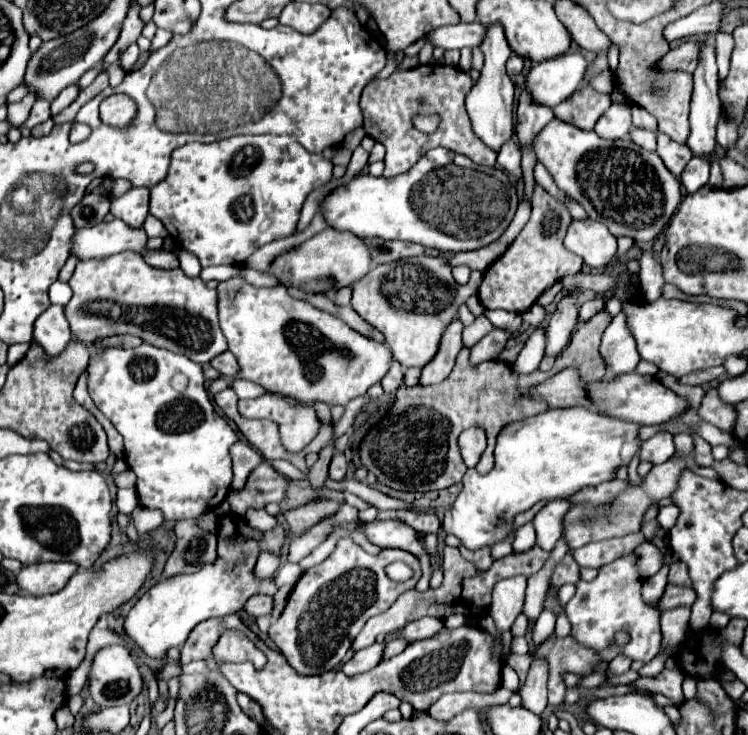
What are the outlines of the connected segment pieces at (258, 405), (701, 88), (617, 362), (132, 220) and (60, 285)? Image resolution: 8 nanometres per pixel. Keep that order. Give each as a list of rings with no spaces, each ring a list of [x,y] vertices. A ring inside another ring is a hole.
[[[267,392],[267,394],[263,394],[259,398],[253,398],[253,400],[239,400],[239,412],[245,418],[269,418],[269,420],[277,422],[285,450],[295,454],[295,452],[301,452],[319,432],[321,422],[317,418],[317,412],[315,412],[313,404],[315,402],[303,402],[303,400],[297,400],[295,404],[289,404],[283,394]]]
[[[707,40],[701,46],[699,52],[699,64],[697,70],[693,72],[695,80],[695,90],[693,90],[693,100],[691,100],[691,134],[687,140],[687,146],[695,156],[711,154],[715,150],[715,128],[721,118],[721,100],[719,100],[719,80],[717,80],[717,62],[715,62],[715,44],[713,40]]]
[[[619,312],[607,326],[601,340],[601,356],[607,362],[607,372],[615,376],[633,372],[637,362],[641,360],[635,348],[635,340],[627,328],[625,312]]]
[[[133,188],[121,198],[115,198],[111,204],[111,214],[133,228],[143,228],[143,222],[149,214],[149,190]]]
[[[57,280],[57,282],[49,288],[49,298],[51,298],[53,304],[65,306],[65,304],[69,302],[69,298],[71,298],[71,288],[69,288],[69,284]]]

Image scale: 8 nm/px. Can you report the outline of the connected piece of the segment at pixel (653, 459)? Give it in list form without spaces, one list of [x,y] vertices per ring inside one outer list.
[[[659,432],[657,436],[643,442],[643,446],[639,450],[639,458],[643,462],[651,462],[653,466],[663,464],[673,454],[675,454],[675,446],[673,446],[673,436],[669,432]]]

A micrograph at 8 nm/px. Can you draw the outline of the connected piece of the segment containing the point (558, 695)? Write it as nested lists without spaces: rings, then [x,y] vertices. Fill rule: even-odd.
[[[571,636],[549,638],[535,656],[545,656],[549,660],[549,706],[561,706],[565,698],[565,684],[561,680],[563,672],[583,672],[591,674],[599,656],[577,644]]]

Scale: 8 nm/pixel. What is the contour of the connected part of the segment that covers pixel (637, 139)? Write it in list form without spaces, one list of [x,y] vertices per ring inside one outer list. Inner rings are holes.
[[[633,128],[630,131],[630,138],[635,144],[639,144],[641,148],[645,148],[645,150],[649,150],[649,152],[655,152],[655,148],[657,148],[657,136],[655,136],[655,132],[651,132],[651,130]]]

